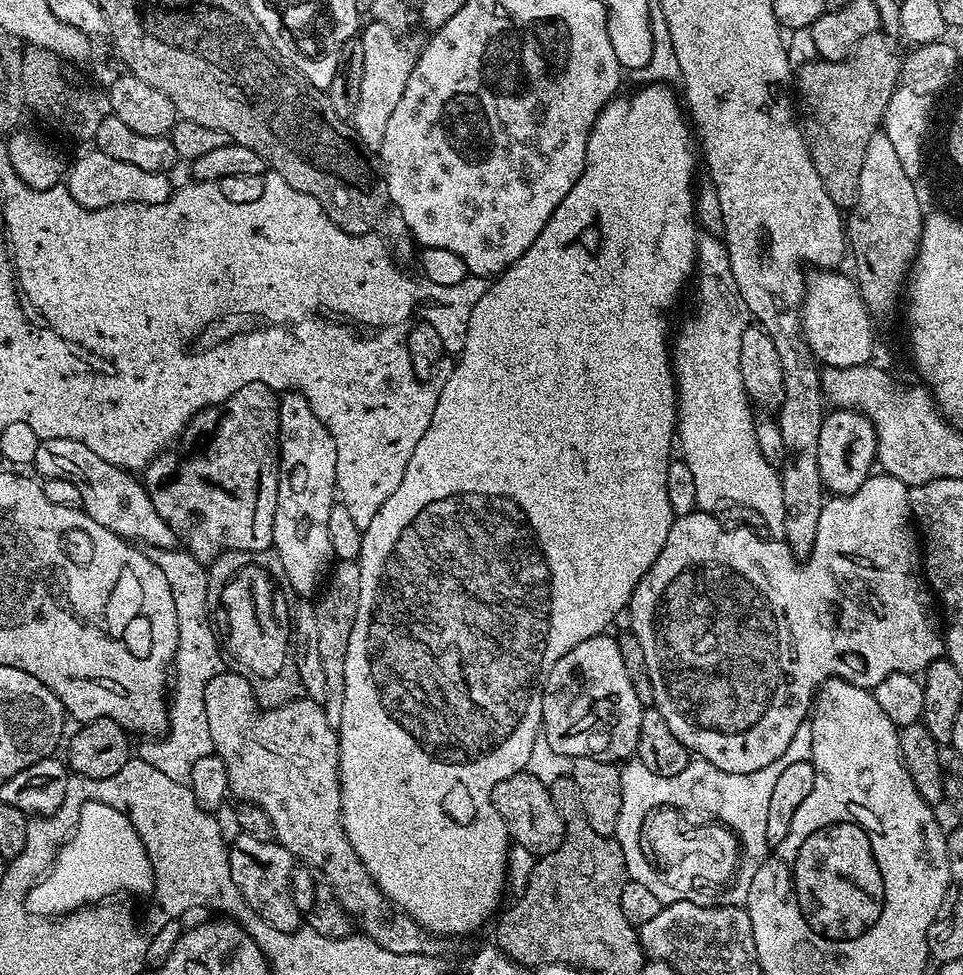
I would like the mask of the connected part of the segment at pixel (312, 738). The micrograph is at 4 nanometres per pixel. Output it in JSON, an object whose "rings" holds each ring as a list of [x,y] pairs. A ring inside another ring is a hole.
{"rings":[[[221,670],[214,678],[210,678],[210,682],[206,682],[203,719],[210,726],[210,738],[213,740],[215,755],[220,756],[222,762],[226,762],[226,774],[228,775],[228,787],[231,795],[233,797],[236,796],[235,799],[237,801],[257,804],[266,812],[273,827],[276,843],[283,846],[299,863],[301,860],[302,863],[309,864],[312,868],[317,868],[324,875],[321,877],[330,885],[332,893],[334,893],[338,898],[338,902],[347,910],[348,915],[352,917],[363,935],[368,936],[374,942],[378,943],[379,946],[382,946],[383,949],[390,950],[393,954],[434,956],[441,951],[441,941],[433,936],[431,932],[426,931],[418,921],[407,916],[405,912],[393,910],[391,907],[389,907],[390,909],[384,908],[384,904],[386,905],[384,893],[380,891],[380,888],[374,882],[374,878],[370,878],[366,866],[362,866],[358,854],[354,854],[354,850],[350,846],[350,840],[346,838],[346,830],[340,821],[340,737],[337,729],[330,726],[323,707],[317,701],[301,698],[289,704],[284,704],[281,708],[261,708],[244,676],[239,676],[239,674],[231,670]]]}

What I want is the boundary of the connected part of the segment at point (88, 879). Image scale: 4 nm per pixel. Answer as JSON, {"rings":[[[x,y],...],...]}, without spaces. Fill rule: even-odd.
{"rings":[[[88,801],[79,812],[79,820],[72,833],[57,849],[54,865],[39,883],[33,886],[40,892],[36,900],[72,900],[72,904],[98,898],[120,884],[132,890],[146,890],[150,886],[148,854],[127,816],[98,801]]]}

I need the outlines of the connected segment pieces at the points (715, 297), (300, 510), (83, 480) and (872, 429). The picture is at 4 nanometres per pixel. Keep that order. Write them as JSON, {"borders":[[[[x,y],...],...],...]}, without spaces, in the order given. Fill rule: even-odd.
{"borders":[[[[723,239],[704,241],[700,261],[700,315],[693,321],[692,327],[684,330],[677,351],[672,355],[678,401],[678,452],[686,466],[690,466],[690,474],[694,477],[694,490],[698,493],[697,509],[715,510],[725,504],[750,506],[750,510],[762,514],[762,522],[766,522],[768,527],[768,536],[780,538],[784,534],[780,473],[777,465],[768,464],[766,458],[762,458],[762,450],[758,450],[756,420],[752,416],[754,408],[742,386],[742,370],[738,370],[745,308],[743,300],[740,300],[738,284],[734,282],[734,270],[730,270],[728,247],[724,245]]],[[[285,391],[279,402],[280,481],[272,548],[284,548],[280,561],[292,564],[292,577],[288,580],[304,582],[312,570],[312,560],[324,560],[324,532],[330,532],[330,510],[337,495],[338,454],[330,430],[314,414],[302,392]]],[[[54,438],[39,441],[32,466],[43,479],[71,480],[80,492],[80,506],[87,516],[93,518],[98,526],[104,526],[123,540],[139,542],[141,545],[149,544],[144,546],[152,550],[172,550],[177,547],[178,532],[157,514],[149,495],[140,490],[128,476],[100,462],[91,454],[89,447],[77,439]]],[[[837,408],[829,411],[818,434],[818,470],[825,489],[838,496],[856,493],[872,474],[876,448],[876,427],[862,412]]]]}

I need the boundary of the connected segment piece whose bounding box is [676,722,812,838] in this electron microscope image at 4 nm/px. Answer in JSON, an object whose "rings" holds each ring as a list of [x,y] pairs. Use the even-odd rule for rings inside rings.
{"rings":[[[811,723],[800,724],[794,737],[796,744],[786,746],[786,750],[780,753],[784,760],[777,756],[773,764],[750,774],[730,774],[718,770],[710,762],[693,759],[686,766],[686,770],[682,770],[684,780],[680,780],[680,792],[676,792],[676,796],[680,796],[680,800],[688,800],[688,796],[692,796],[692,788],[696,788],[696,804],[700,804],[700,811],[708,808],[708,814],[721,817],[726,827],[735,829],[743,838],[748,838],[750,820],[760,820],[760,804],[770,804],[770,790],[774,790],[774,782],[778,782],[778,774],[782,774],[782,770],[786,770],[790,762],[802,762],[811,757]],[[700,796],[708,796],[708,800],[700,800]]]}

